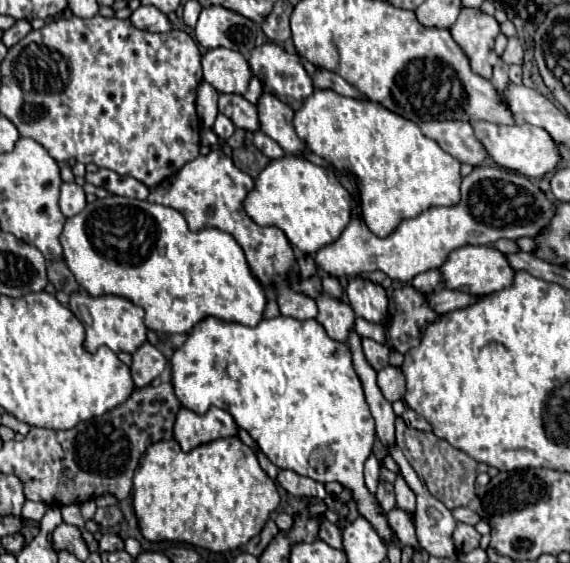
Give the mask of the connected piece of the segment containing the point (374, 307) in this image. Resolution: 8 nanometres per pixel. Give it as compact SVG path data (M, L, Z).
M355 275L355 277L351 277L345 293L347 293L349 305L353 307L357 317L363 317L363 319L375 321L375 323L387 321L389 299L387 299L387 291L379 283L373 283L369 279Z

